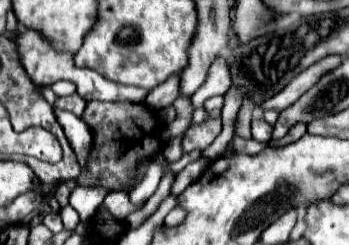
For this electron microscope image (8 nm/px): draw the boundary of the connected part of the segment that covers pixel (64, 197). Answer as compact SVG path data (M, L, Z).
M68 181L68 183L60 183L60 185L56 187L56 193L54 193L54 195L56 195L58 203L60 203L60 209L68 205L68 193L70 193L74 187L76 187L76 183L74 183L74 181Z

